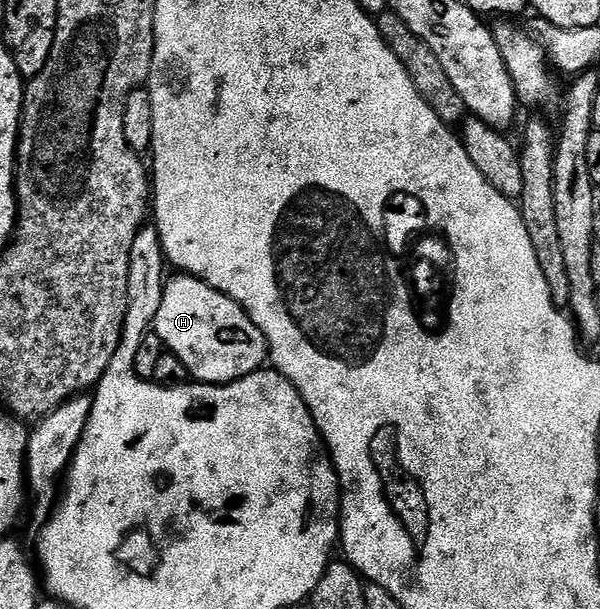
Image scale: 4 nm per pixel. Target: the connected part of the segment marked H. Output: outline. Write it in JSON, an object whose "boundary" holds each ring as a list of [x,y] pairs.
{"boundary":[[[174,274],[167,279],[164,298],[160,302],[160,310],[156,314],[152,330],[162,339],[165,351],[176,354],[176,358],[184,362],[191,377],[203,384],[231,384],[234,380],[259,371],[268,360],[266,339],[254,325],[252,318],[248,318],[245,310],[232,298],[208,286],[197,276]]]}

